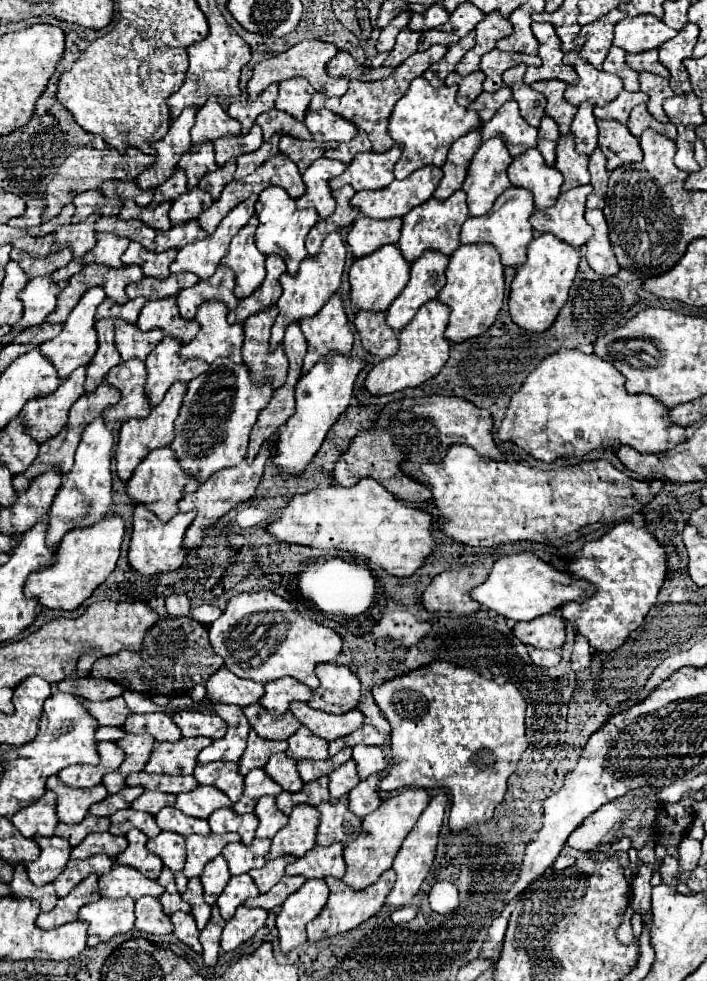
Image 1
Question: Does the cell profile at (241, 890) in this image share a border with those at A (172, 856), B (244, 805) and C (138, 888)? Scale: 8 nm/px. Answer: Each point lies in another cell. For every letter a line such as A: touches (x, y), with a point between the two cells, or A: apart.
A: apart
B: apart
C: apart

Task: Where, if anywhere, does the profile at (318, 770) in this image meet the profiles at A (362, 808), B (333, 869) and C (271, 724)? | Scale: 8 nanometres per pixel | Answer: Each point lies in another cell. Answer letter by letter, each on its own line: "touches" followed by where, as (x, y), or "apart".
A: apart
B: apart
C: apart

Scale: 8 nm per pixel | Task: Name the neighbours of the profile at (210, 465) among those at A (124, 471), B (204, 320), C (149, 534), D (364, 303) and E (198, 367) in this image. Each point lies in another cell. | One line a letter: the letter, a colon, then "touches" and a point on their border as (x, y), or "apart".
A: touches (178, 414)
B: touches (226, 357)
C: apart
D: apart
E: touches (199, 375)

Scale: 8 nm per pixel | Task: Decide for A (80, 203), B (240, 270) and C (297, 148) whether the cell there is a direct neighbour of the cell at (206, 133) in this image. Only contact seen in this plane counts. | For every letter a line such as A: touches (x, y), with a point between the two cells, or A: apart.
A: apart
B: apart
C: apart

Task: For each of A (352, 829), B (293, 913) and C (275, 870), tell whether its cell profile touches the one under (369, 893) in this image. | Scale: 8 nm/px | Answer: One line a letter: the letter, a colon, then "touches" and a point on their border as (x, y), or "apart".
A: apart
B: touches (320, 910)
C: apart

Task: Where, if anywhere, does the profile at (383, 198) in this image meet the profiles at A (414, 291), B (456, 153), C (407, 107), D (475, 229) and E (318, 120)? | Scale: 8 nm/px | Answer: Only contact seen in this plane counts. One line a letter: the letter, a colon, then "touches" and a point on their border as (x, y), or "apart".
A: apart
B: touches (440, 181)
C: touches (418, 169)
D: apart
E: apart

